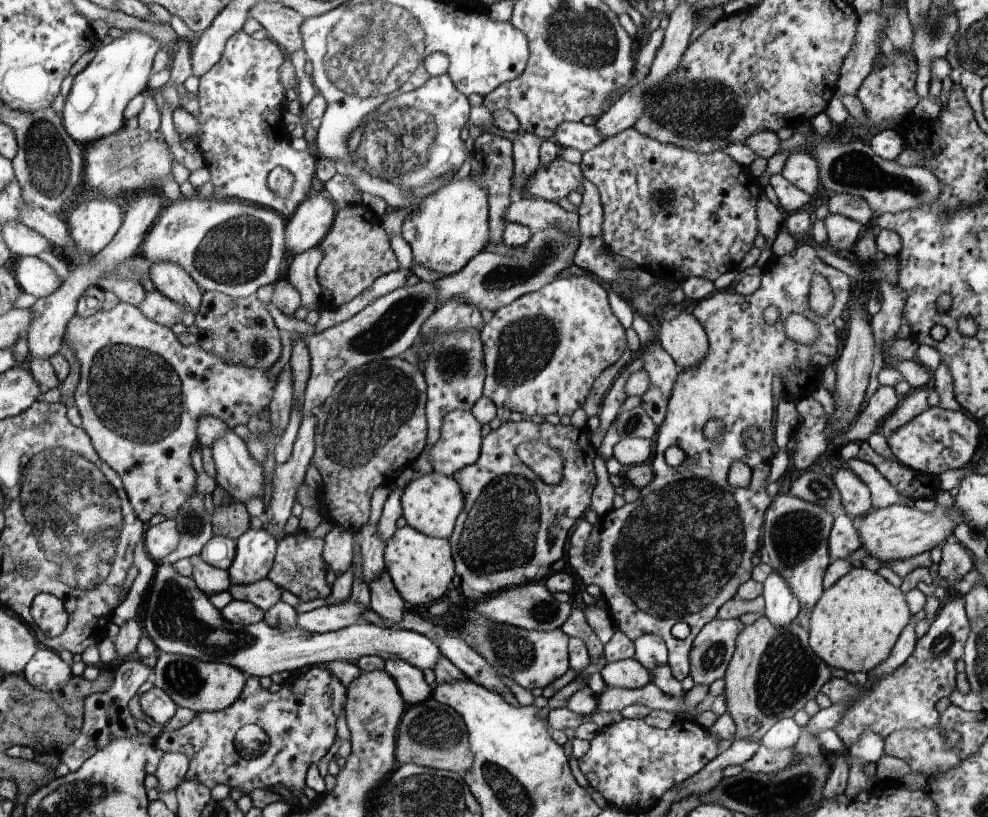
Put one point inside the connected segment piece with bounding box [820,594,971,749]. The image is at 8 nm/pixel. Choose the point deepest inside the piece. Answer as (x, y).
(907, 699)

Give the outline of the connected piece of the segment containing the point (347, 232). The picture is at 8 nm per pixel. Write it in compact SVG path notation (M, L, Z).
M362 203L337 210L330 233L320 242L323 260L317 269L317 280L323 296L323 308L336 309L363 294L380 277L398 269L396 254L380 226L380 218Z

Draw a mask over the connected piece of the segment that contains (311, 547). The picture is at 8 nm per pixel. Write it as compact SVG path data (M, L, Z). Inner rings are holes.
M298 531L296 534L287 535L278 542L275 555L274 568L270 579L283 591L288 591L297 596L302 603L316 599L326 599L331 594L331 587L326 582L327 572L323 561L323 538L311 538L308 534Z

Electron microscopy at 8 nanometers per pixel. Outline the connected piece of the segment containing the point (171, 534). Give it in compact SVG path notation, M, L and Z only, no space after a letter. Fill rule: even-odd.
M165 519L158 525L150 525L144 538L145 551L156 563L172 554L182 541L182 531L174 519Z

